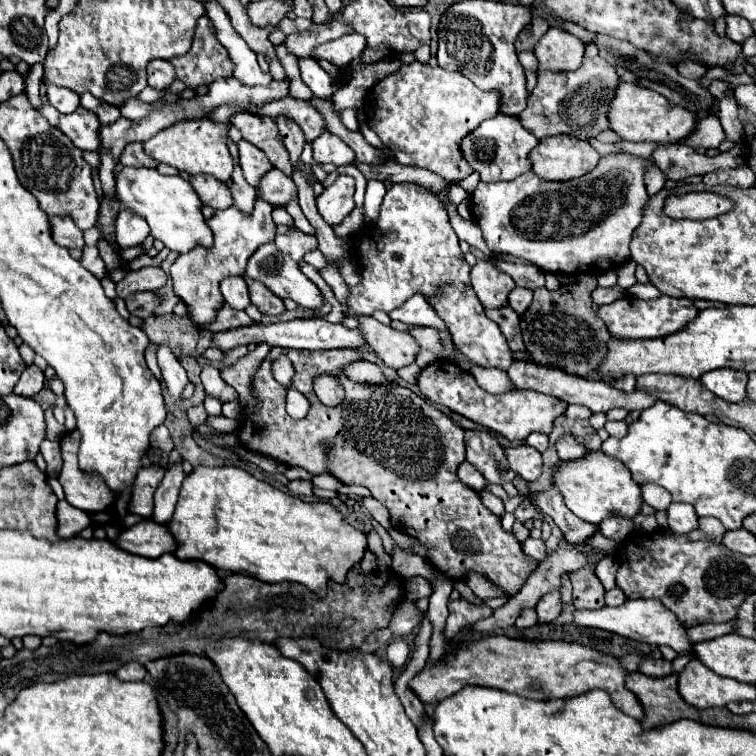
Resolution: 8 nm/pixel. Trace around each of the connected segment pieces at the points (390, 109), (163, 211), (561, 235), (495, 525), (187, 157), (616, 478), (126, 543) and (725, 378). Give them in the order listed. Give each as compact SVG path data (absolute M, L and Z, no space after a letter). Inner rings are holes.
M412 62L380 80L366 94L364 110L368 126L394 152L394 160L406 166L428 168L446 182L460 182L474 172L462 156L460 140L480 120L498 114L500 92L484 92L460 72Z
M120 166L114 172L116 196L122 208L138 212L146 218L154 240L164 242L168 250L184 254L194 246L212 246L212 232L204 222L202 204L196 192L192 192L188 180L182 176L162 176L156 168L132 168Z
M618 152L602 156L592 172L564 182L548 182L534 172L524 172L506 182L480 182L472 196L472 216L482 228L484 240L492 252L524 258L552 274L572 274L570 270L588 274L606 272L610 270L608 266L624 264L630 258L630 238L638 228L642 210L650 198L644 184L644 174L650 166L654 166L650 158Z
M272 348L270 354L264 358L264 362L258 366L254 380L250 384L250 392L256 400L254 406L246 406L242 410L242 422L238 426L238 440L256 454L274 458L286 466L300 466L308 470L312 476L328 472L336 476L342 484L360 484L370 490L370 494L382 502L390 512L390 522L394 530L418 538L426 548L432 564L448 578L464 578L470 570L486 576L490 582L500 586L508 594L516 594L526 578L536 570L536 562L522 554L520 542L514 538L512 532L504 532L500 526L500 518L490 512L482 500L480 494L466 484L462 484L456 476L458 464L464 462L464 428L458 426L450 416L434 408L430 402L426 402L424 396L412 392L406 386L400 384L358 384L348 380L342 374L342 366L346 362L358 360L360 354L354 350L290 350L290 348ZM278 356L288 356L296 374L292 378L292 386L296 390L302 390L302 394L310 400L310 412L302 420L294 420L284 410L284 386L274 380L272 374L272 362ZM320 374L334 374L342 380L342 386L346 390L346 398L338 406L324 406L316 394L314 394L314 378ZM270 404L274 410L266 414L266 422L260 424L262 406Z
M208 118L200 120L182 120L180 124L168 126L160 130L156 136L144 142L144 152L158 162L170 164L188 174L210 174L222 182L226 182L232 174L234 160L226 146L228 138L228 124L212 122Z
M588 452L580 460L562 462L554 474L554 484L560 488L566 506L582 520L590 524L600 524L608 516L624 516L628 520L634 520L640 514L640 508L644 504L640 486L632 480L628 468L602 452Z
M142 520L136 526L122 530L114 544L126 552L144 558L158 558L164 552L176 550L176 540L168 532L168 528L152 520Z
M730 368L712 370L700 376L700 382L726 402L740 402L746 398L746 380L746 372Z

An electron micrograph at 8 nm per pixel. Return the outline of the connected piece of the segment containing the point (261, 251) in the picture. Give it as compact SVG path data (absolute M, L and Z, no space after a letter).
M272 242L260 246L248 260L246 274L266 284L278 298L292 298L298 306L318 310L322 306L322 294L314 282L310 282L300 268L282 254Z

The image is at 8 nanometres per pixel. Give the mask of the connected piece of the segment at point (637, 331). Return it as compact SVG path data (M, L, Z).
M624 296L612 304L600 306L598 316L604 320L608 332L614 338L620 340L646 340L646 338L664 338L674 332L680 332L690 324L696 316L698 310L694 308L692 300L688 298L672 298L672 296L660 296L656 300L638 300L634 296Z

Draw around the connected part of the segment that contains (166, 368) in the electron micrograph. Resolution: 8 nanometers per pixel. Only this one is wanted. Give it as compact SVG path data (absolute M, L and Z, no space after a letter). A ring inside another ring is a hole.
M160 346L158 348L158 366L162 370L166 388L170 390L170 394L176 398L176 402L184 408L184 398L182 392L186 388L186 384L190 382L186 376L186 370L182 368L180 360L172 354L172 350L168 346Z

